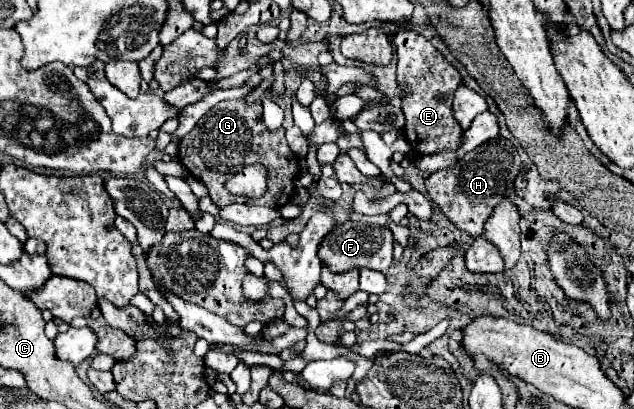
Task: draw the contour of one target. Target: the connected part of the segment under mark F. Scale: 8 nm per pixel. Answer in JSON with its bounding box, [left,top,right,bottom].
[318,223,394,273]

